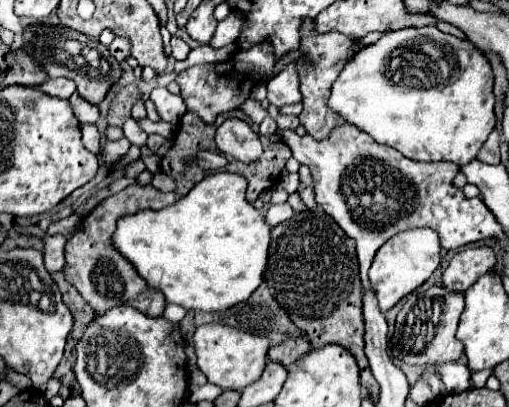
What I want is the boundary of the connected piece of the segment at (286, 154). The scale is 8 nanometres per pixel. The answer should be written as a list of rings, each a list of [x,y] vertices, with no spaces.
[[[277,134],[271,136],[261,136],[263,142],[263,156],[257,160],[257,166],[253,164],[243,164],[243,162],[233,162],[233,172],[245,176],[249,180],[249,202],[255,202],[261,192],[273,188],[279,182],[281,170],[285,162],[291,158],[289,146],[279,140]]]

